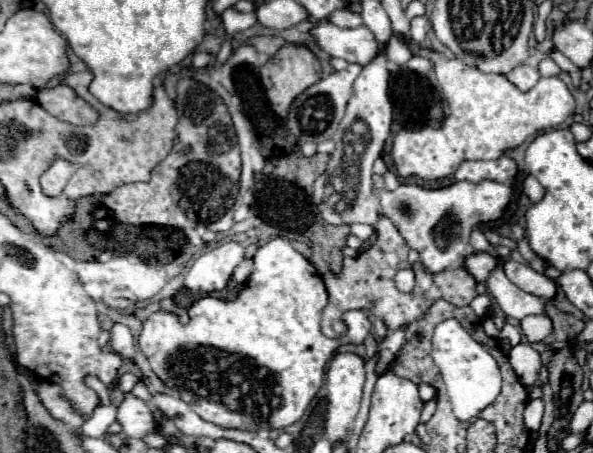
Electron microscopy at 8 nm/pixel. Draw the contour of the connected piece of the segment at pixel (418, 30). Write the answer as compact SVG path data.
M420 16L420 18L414 18L414 20L412 20L410 34L412 34L412 38L414 38L416 42L424 42L426 36L428 36L428 32L430 32L430 28L432 28L430 20L428 20L426 16Z

